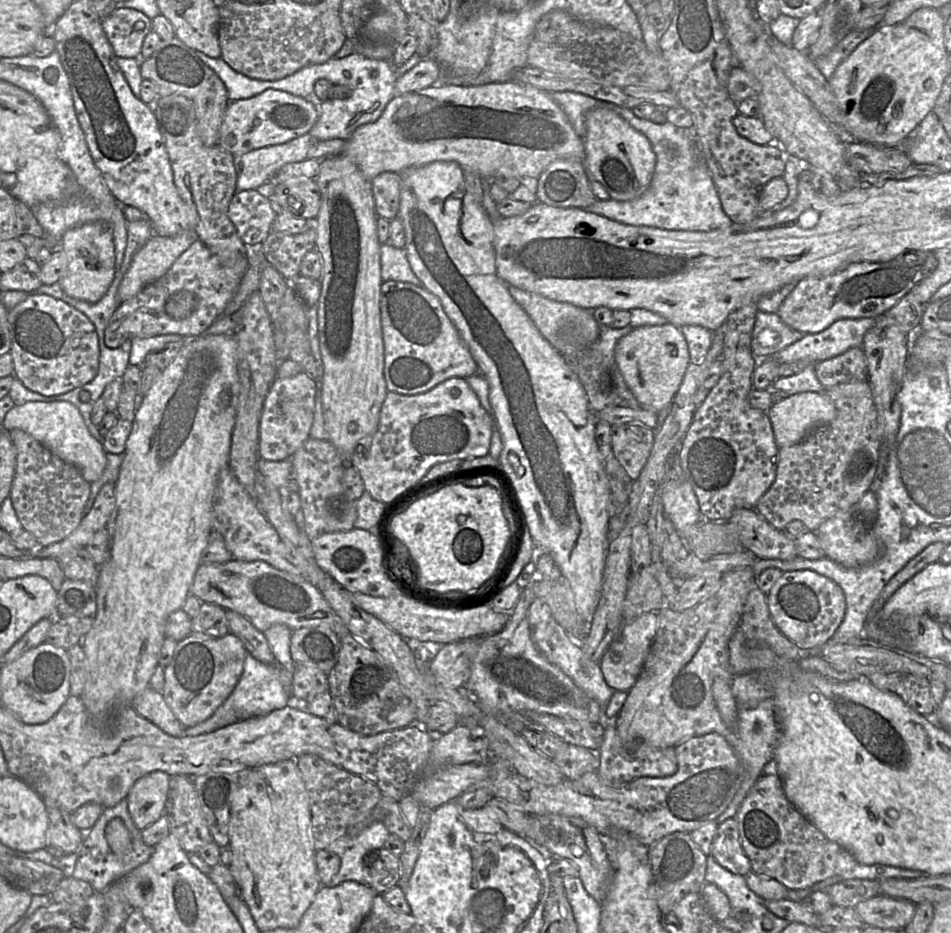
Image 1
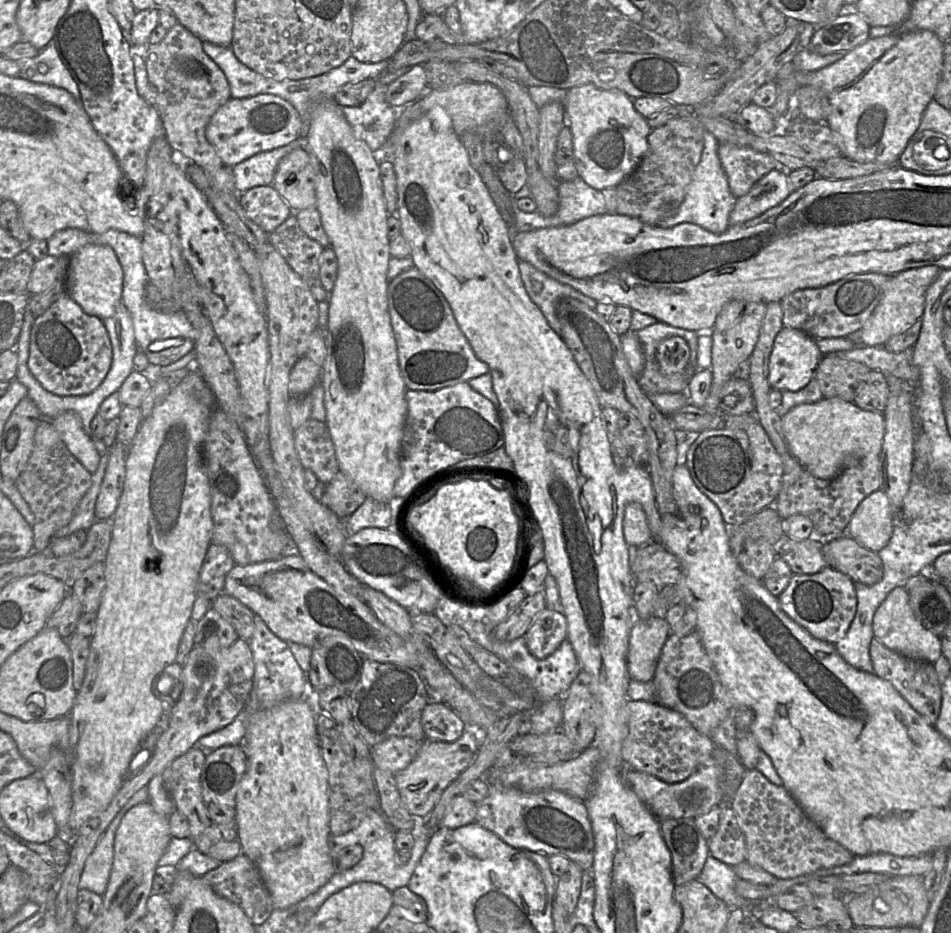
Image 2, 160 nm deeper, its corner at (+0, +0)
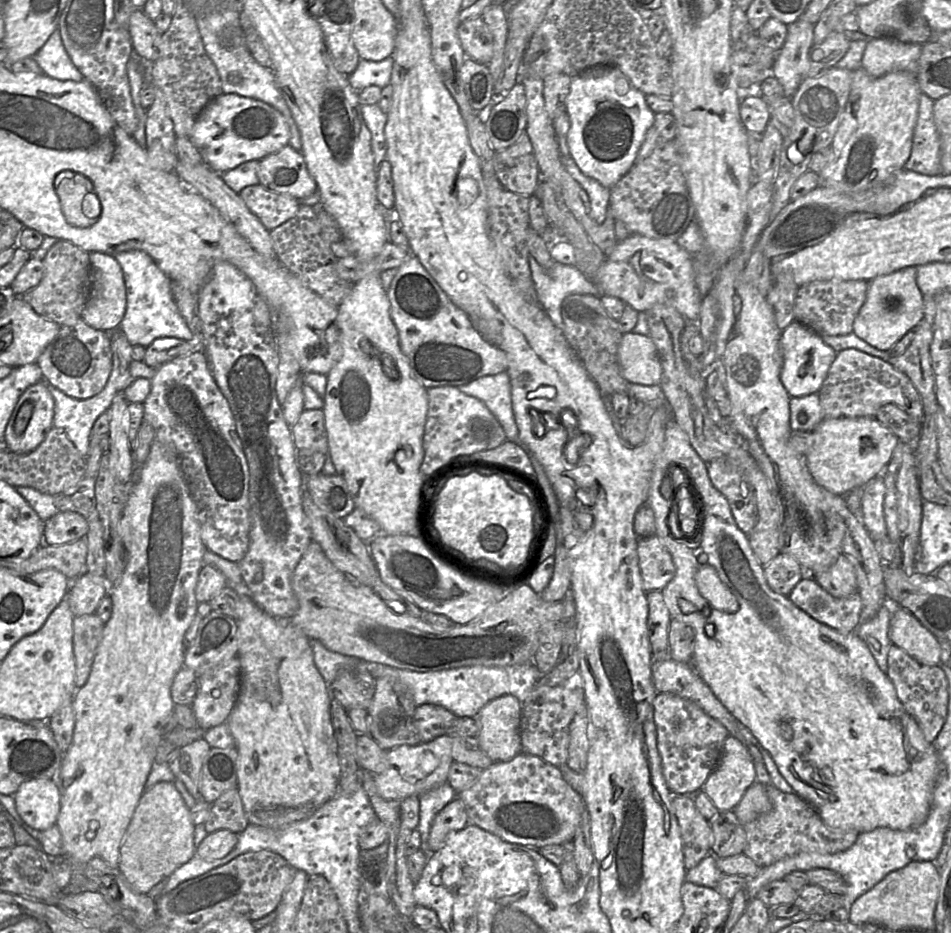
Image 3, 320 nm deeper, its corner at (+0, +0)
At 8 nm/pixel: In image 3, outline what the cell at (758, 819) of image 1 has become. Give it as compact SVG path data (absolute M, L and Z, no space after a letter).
M772 783L765 785L772 809L744 825L746 845L743 854L758 866L769 866L785 857L802 852L835 854L849 849L860 834L858 831L833 830L827 827L815 808L797 794L784 793Z

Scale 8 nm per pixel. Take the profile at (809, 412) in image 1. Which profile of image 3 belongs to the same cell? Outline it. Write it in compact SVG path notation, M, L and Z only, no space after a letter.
M874 417L824 418L813 432L815 441L805 455L805 462L816 483L835 495L846 495L882 474L900 441L894 433Z

